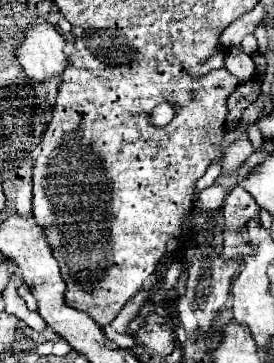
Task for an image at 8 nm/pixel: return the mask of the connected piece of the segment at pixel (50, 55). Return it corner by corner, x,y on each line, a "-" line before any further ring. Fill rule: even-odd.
34,18
24,30
22,44
16,48
16,58
32,80
44,82
52,74
60,76
66,68
64,46
64,36
60,36
50,22

